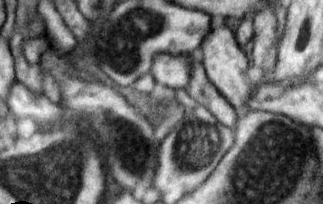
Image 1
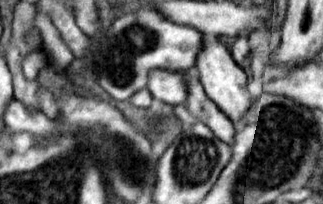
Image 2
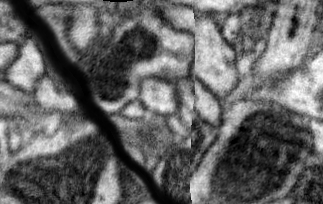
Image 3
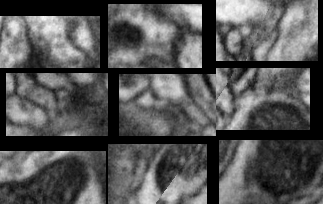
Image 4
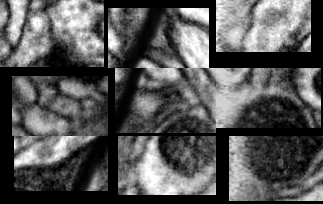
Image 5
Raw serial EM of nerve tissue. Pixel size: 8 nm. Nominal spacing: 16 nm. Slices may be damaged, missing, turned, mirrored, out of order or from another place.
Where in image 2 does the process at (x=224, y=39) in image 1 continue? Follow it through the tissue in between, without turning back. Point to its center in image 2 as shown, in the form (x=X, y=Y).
(x=225, y=82)

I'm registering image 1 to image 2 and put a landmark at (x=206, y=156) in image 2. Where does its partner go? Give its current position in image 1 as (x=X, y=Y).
(x=208, y=141)

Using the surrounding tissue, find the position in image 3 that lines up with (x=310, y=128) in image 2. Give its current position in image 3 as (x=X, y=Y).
(x=298, y=134)

